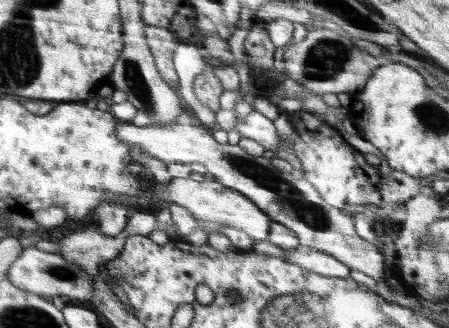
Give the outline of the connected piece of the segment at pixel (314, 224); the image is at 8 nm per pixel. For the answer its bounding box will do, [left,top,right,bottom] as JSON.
[117,120,385,283]

